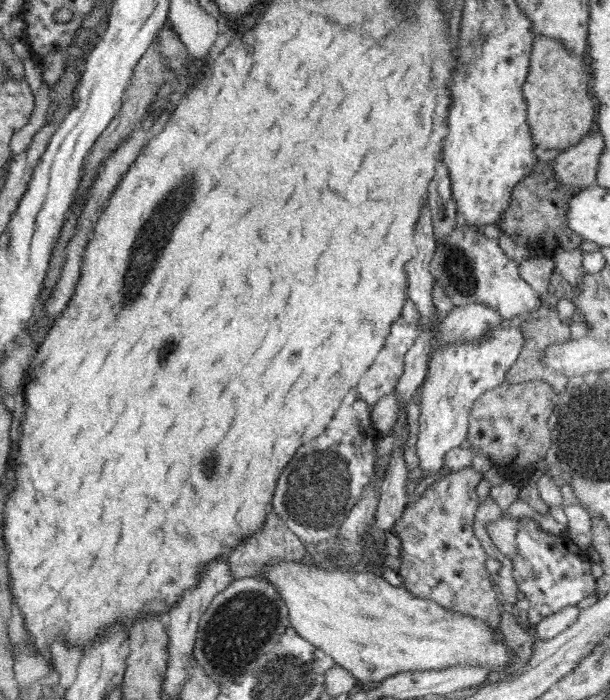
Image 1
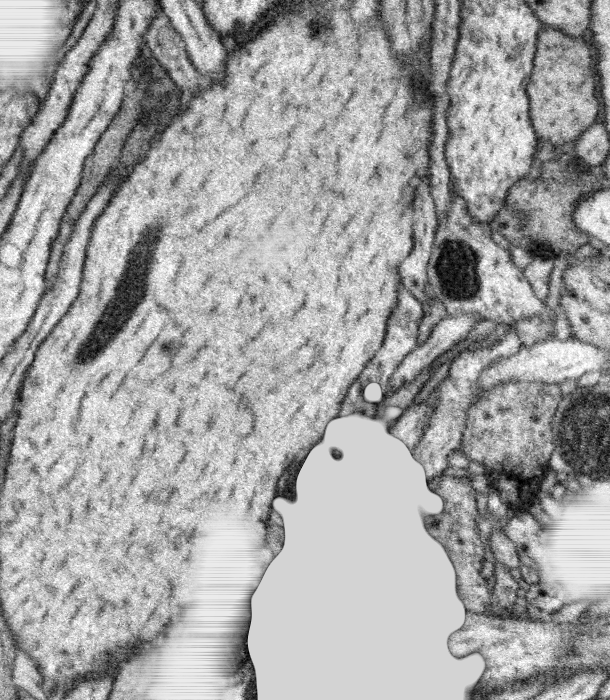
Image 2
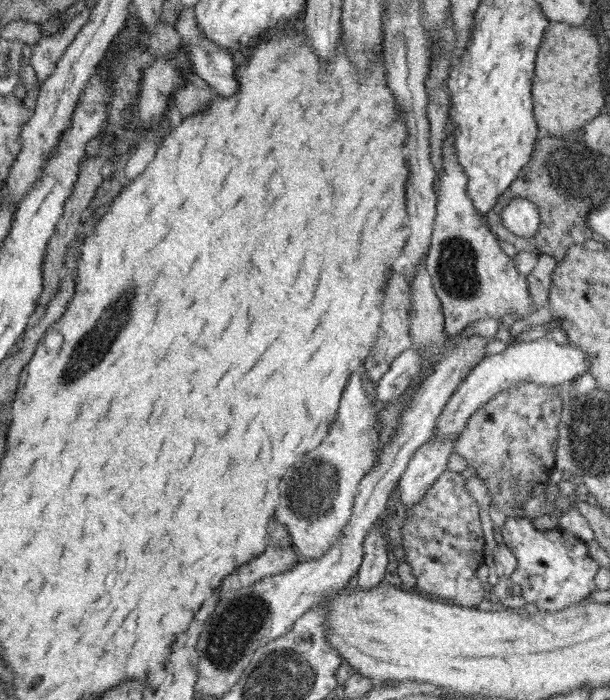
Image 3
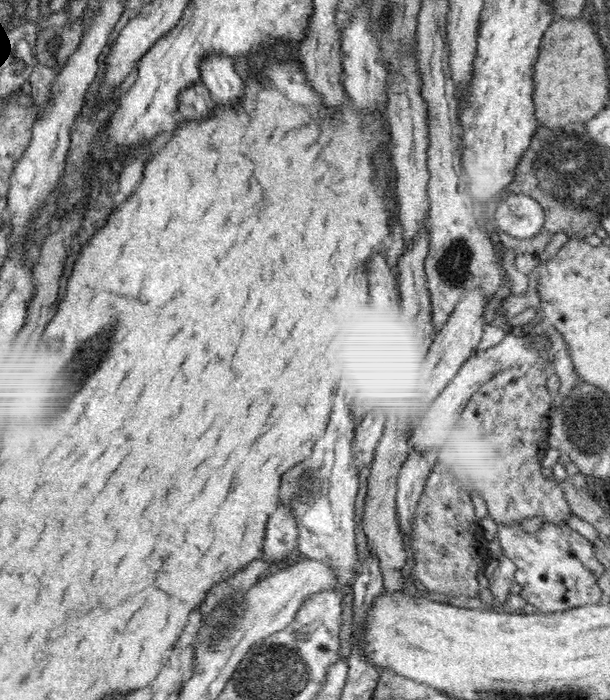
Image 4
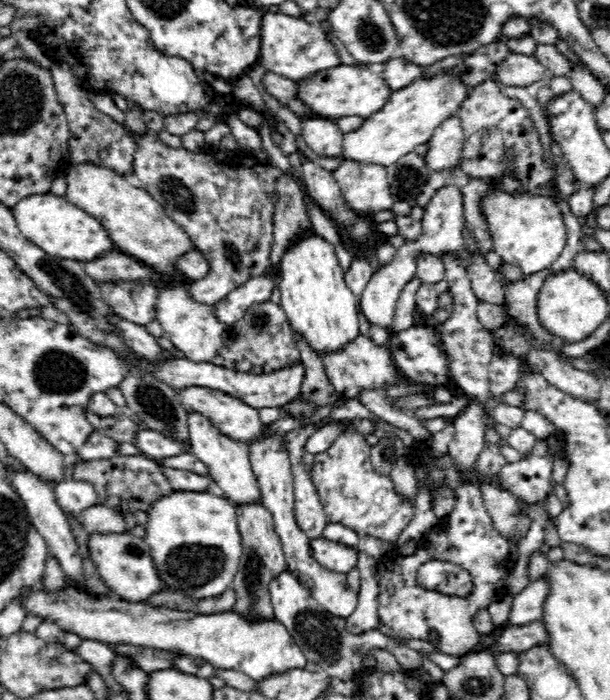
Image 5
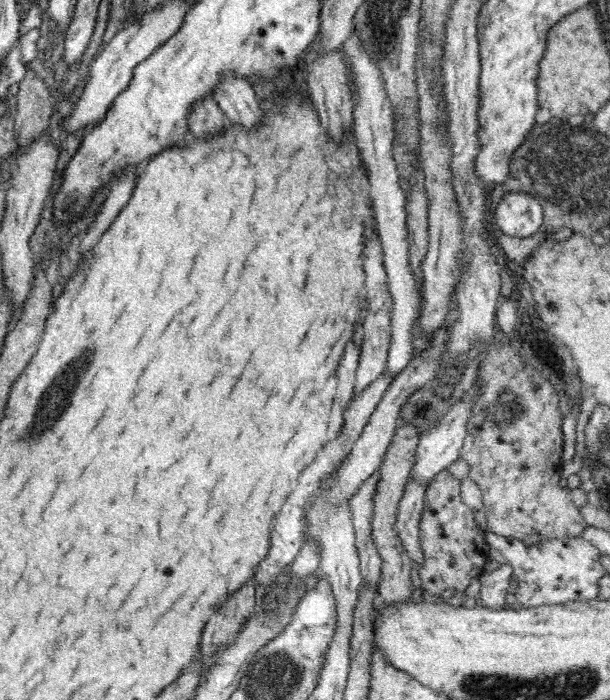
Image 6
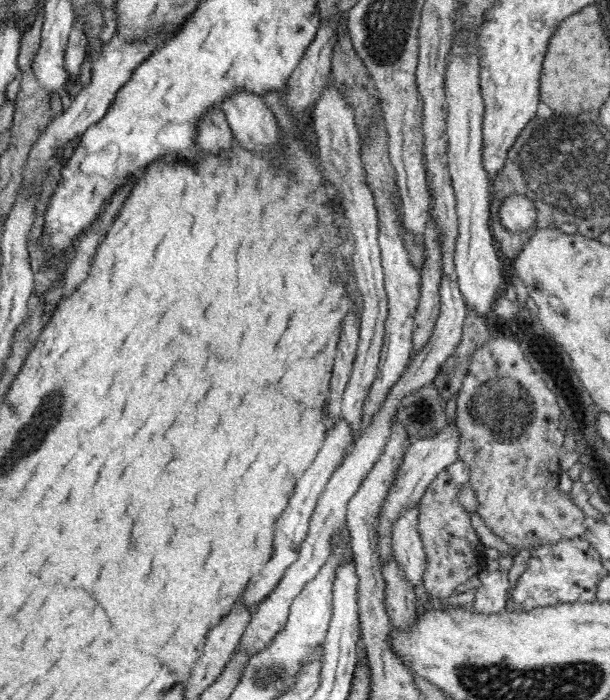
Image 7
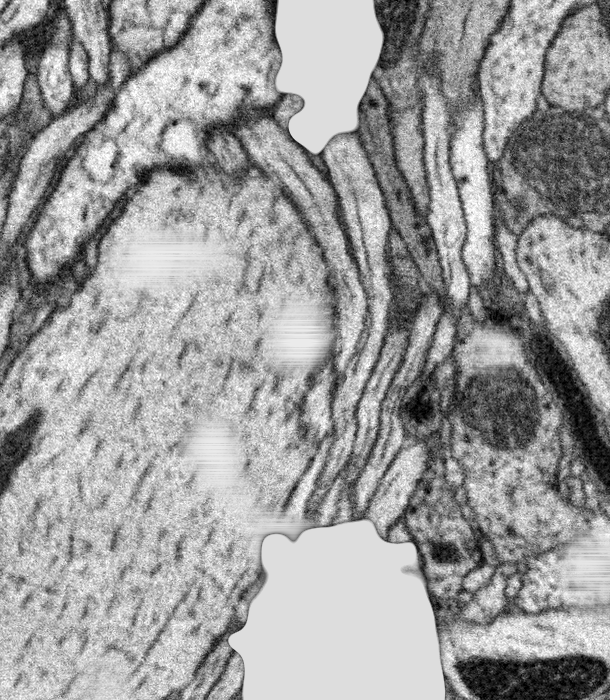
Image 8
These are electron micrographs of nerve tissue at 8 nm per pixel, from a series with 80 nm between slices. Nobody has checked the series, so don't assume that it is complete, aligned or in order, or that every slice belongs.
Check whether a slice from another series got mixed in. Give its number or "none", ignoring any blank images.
5

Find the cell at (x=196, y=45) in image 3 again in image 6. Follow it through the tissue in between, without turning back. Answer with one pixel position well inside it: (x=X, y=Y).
(x=233, y=94)

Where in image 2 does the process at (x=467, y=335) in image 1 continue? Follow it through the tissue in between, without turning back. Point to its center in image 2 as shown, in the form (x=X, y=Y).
(x=444, y=335)

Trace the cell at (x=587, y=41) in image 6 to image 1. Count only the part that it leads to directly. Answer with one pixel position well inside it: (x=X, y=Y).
(x=559, y=112)

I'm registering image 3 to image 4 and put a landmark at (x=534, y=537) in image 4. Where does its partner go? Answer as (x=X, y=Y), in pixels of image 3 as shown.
(x=537, y=542)

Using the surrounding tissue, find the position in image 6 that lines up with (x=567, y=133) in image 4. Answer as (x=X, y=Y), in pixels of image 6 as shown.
(x=569, y=132)

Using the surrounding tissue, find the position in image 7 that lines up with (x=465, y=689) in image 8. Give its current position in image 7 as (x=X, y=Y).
(x=464, y=692)

